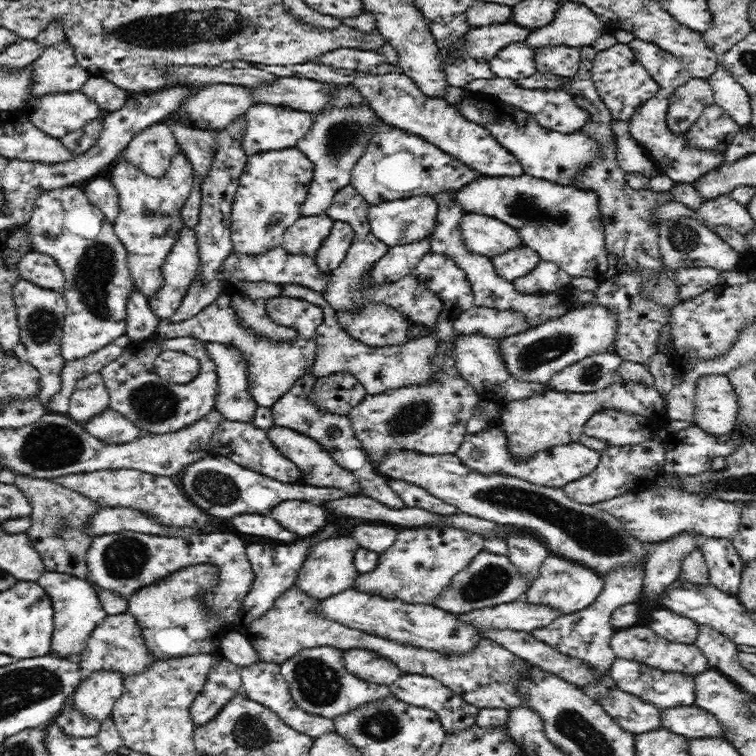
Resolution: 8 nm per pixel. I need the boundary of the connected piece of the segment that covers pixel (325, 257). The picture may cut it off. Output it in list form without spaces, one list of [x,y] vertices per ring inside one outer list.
[[[340,220],[333,221],[330,232],[322,240],[313,257],[318,272],[328,276],[329,272],[340,266],[351,245],[352,236],[353,231],[349,224]]]

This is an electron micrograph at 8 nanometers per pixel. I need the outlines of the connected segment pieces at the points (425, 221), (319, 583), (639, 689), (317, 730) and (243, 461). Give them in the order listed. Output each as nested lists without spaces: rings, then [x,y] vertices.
[[[423,194],[392,200],[392,202],[382,203],[380,206],[371,206],[369,225],[378,240],[386,243],[389,247],[393,247],[397,244],[408,244],[410,241],[423,237],[430,230],[430,227],[435,224],[437,217],[438,203],[432,195]]]
[[[344,533],[340,537],[320,542],[318,546],[314,546],[312,554],[308,556],[296,583],[311,596],[320,597],[322,600],[355,587],[354,584],[360,576],[358,569],[355,567],[356,552],[360,547],[352,533]]]
[[[617,658],[611,666],[610,682],[625,691],[630,691],[655,704],[657,707],[671,707],[674,705],[692,706],[696,700],[696,677],[680,671],[663,671],[660,668],[648,666],[640,662]]]
[[[260,660],[254,661],[249,665],[240,665],[242,691],[250,697],[250,699],[267,706],[274,714],[278,715],[290,728],[298,732],[306,733],[311,737],[318,736],[320,733],[333,730],[331,718],[320,716],[300,707],[294,697],[286,677],[282,675],[280,665],[274,663],[266,663]]]
[[[226,420],[216,432],[211,450],[218,452],[217,455],[232,459],[236,464],[283,483],[293,483],[302,477],[298,465],[277,448],[268,432],[256,428],[252,423]]]

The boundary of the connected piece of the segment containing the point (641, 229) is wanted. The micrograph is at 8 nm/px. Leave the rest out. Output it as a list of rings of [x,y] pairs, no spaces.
[[[591,44],[578,47],[579,65],[576,74],[571,77],[570,93],[576,103],[590,112],[592,122],[588,122],[579,131],[584,138],[591,140],[595,147],[591,152],[591,159],[582,163],[571,177],[563,184],[583,191],[595,192],[597,209],[605,236],[608,268],[600,279],[596,298],[599,303],[616,309],[619,313],[621,330],[617,343],[617,354],[624,360],[632,360],[645,365],[648,357],[656,352],[656,340],[662,326],[669,322],[670,315],[664,315],[664,310],[658,309],[654,303],[644,300],[638,294],[638,281],[642,275],[648,276],[656,268],[658,258],[658,233],[649,226],[649,210],[658,202],[670,199],[668,191],[652,192],[647,188],[636,190],[628,185],[626,171],[620,168],[617,159],[617,144],[614,131],[611,129],[611,113],[606,101],[598,94],[598,89],[592,80],[592,67],[598,52]]]

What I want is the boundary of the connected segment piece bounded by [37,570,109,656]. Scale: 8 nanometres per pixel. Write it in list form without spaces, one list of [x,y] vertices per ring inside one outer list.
[[[46,571],[37,580],[38,584],[48,592],[54,609],[54,636],[52,649],[58,651],[59,656],[78,654],[83,647],[83,640],[109,614],[104,609],[99,589],[93,587],[85,578],[74,576],[68,572]]]

